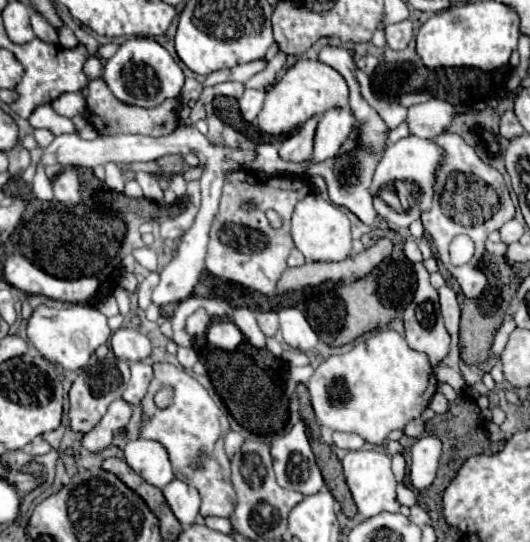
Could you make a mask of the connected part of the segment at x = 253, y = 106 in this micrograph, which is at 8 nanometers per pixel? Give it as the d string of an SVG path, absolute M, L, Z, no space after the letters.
M246 90L244 92L244 96L240 98L240 112L242 112L242 116L248 120L248 122L254 122L256 120L256 116L260 114L260 110L262 110L262 104L264 104L264 92L260 92L260 90Z

